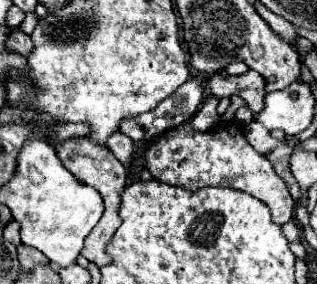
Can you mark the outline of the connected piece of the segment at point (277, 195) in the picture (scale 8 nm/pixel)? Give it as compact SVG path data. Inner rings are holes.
M189 123L179 125L177 129L161 135L151 147L145 151L145 167L153 173L155 179L169 185L179 185L191 191L203 187L231 187L245 191L257 199L261 199L269 209L271 217L277 225L283 225L293 219L295 201L285 185L285 181L273 171L271 163L257 153L243 133L231 131L227 127L213 127L205 133L183 133L177 137L177 131L195 131Z

